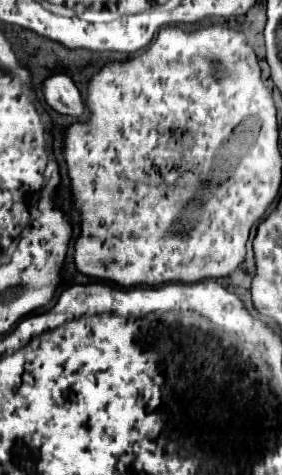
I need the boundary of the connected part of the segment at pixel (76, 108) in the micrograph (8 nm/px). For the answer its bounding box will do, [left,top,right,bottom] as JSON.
[43,76,85,120]

